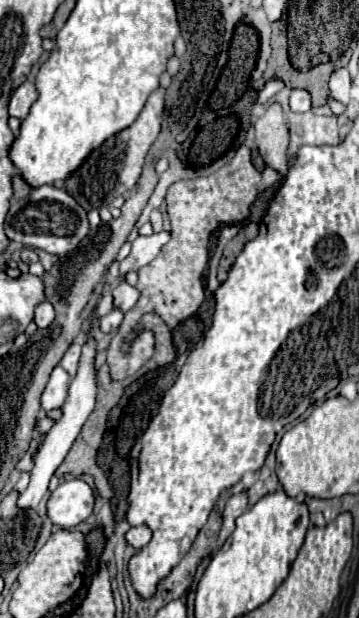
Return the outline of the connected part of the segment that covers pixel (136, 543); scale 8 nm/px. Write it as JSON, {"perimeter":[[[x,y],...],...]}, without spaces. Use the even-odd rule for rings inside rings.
{"perimeter":[[[146,525],[132,527],[132,529],[126,533],[126,541],[128,541],[128,545],[132,545],[132,547],[138,549],[138,551],[140,551],[144,545],[148,545],[150,537],[152,537],[152,531],[150,531]]]}

